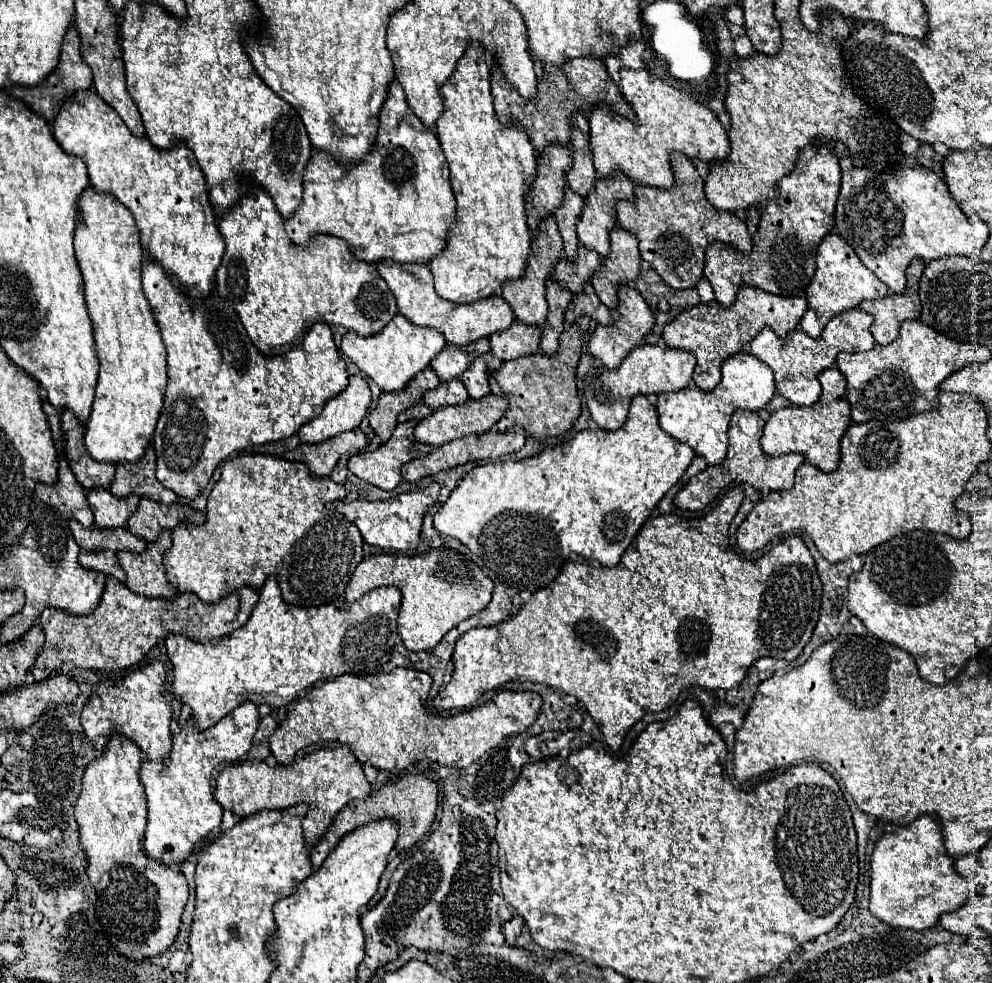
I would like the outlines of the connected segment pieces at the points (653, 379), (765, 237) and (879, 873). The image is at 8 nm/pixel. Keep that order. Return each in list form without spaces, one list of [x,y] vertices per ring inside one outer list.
[[[643,344],[633,348],[627,358],[621,362],[617,370],[609,370],[599,360],[595,360],[595,374],[585,376],[583,394],[591,412],[591,418],[603,430],[619,430],[627,420],[629,404],[637,394],[661,394],[661,392],[677,392],[691,382],[695,370],[695,356],[689,350],[669,348],[665,344]]]
[[[825,142],[805,146],[797,156],[793,172],[777,182],[779,194],[765,202],[751,254],[741,254],[723,242],[713,242],[707,248],[703,276],[711,282],[715,300],[723,306],[731,306],[743,284],[779,296],[805,296],[805,288],[815,274],[817,246],[833,230],[839,182],[841,168],[833,148]]]
[[[923,814],[915,822],[907,826],[897,826],[893,832],[883,834],[871,854],[871,904],[869,910],[873,916],[881,918],[881,922],[889,922],[891,926],[925,930],[939,922],[939,916],[951,912],[965,904],[967,898],[967,882],[955,870],[955,860],[949,858],[947,848],[943,846],[943,828],[935,814]]]

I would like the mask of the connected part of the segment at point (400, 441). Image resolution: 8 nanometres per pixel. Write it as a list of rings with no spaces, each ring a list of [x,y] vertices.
[[[409,420],[409,422],[397,424],[397,428],[393,430],[389,442],[383,442],[375,452],[363,452],[363,454],[351,456],[349,458],[349,470],[355,476],[371,482],[373,486],[379,486],[381,490],[393,490],[401,482],[401,466],[405,462],[413,460],[413,458],[418,458],[423,454],[427,455],[431,452],[430,445],[415,442],[415,438],[413,438],[415,424],[417,424],[417,420]]]

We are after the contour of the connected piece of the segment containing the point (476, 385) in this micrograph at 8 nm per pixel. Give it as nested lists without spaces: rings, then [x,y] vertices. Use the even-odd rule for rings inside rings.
[[[487,352],[471,362],[469,370],[465,370],[465,374],[463,374],[463,384],[473,400],[483,398],[485,394],[491,392],[489,390],[489,376],[499,368],[501,368],[501,362],[491,352]]]

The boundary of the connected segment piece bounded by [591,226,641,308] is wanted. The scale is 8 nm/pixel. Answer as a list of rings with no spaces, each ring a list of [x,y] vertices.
[[[615,226],[609,234],[611,250],[609,258],[603,258],[601,268],[593,272],[591,284],[599,296],[599,300],[615,308],[617,306],[617,286],[619,284],[633,284],[633,280],[639,276],[639,262],[641,254],[637,248],[637,238],[623,230],[621,226]]]

